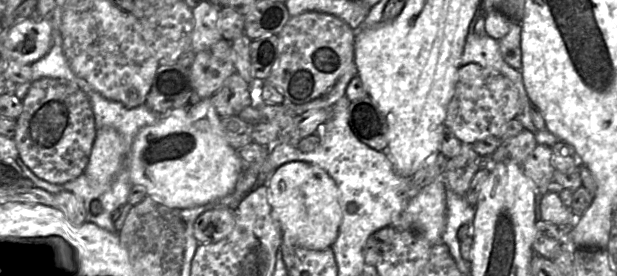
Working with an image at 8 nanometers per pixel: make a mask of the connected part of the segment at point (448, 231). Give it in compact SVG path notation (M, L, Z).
M447 190L446 207L446 227L441 241L447 245L452 257L456 259L462 257L457 237L458 229L463 224L472 223L475 208L467 202L465 196L460 196L451 190Z

